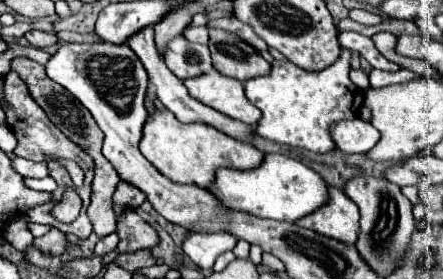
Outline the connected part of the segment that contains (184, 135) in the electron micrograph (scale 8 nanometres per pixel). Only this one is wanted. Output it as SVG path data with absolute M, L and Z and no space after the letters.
M154 108L142 128L140 140L142 156L166 178L178 184L196 184L202 188L210 188L214 180L216 168L236 168L236 170L250 170L256 168L264 154L256 150L252 144L240 142L224 132L216 130L214 126L206 126L202 122L180 122L170 114L166 108Z

